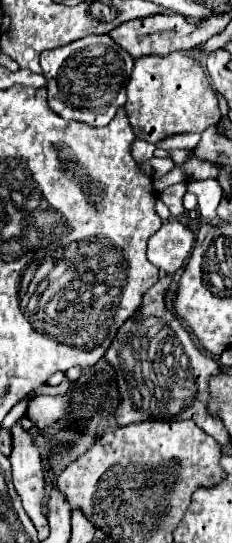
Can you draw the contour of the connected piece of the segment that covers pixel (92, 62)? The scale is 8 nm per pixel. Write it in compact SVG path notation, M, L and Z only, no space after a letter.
M88 35L68 45L44 51L40 55L40 65L48 81L48 105L56 115L68 121L94 121L94 127L104 127L126 103L126 85L132 63L134 59L124 53L120 45L112 43L110 35Z

